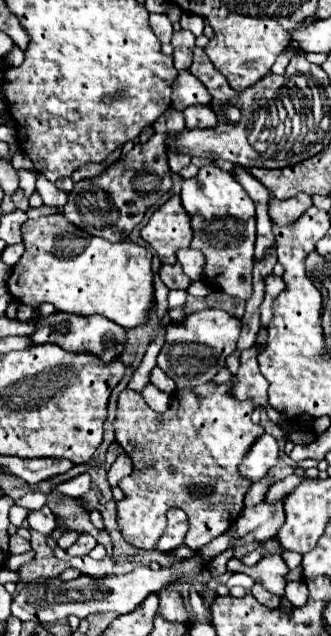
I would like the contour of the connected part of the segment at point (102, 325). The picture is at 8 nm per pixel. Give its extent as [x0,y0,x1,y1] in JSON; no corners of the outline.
[29,312,125,362]

